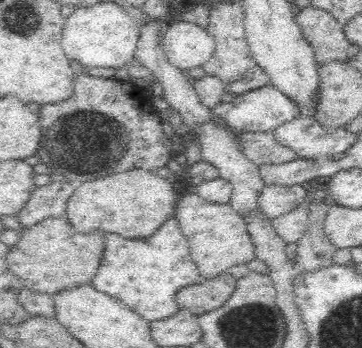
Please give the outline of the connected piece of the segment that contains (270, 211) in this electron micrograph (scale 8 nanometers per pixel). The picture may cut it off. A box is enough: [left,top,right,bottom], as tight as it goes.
[258,184,306,220]

